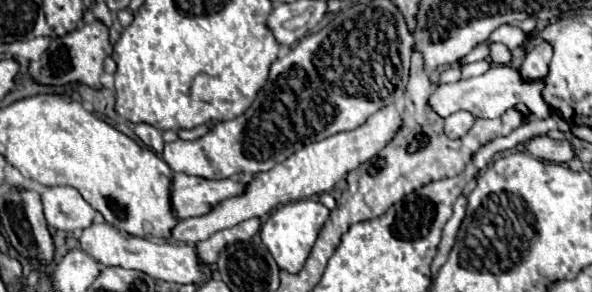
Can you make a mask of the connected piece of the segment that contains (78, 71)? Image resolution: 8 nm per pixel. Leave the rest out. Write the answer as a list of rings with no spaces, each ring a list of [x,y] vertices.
[[[94,19],[92,23],[84,23],[82,27],[64,37],[50,39],[50,47],[46,49],[46,53],[40,59],[30,61],[28,75],[38,85],[64,87],[70,83],[82,83],[90,89],[102,89],[100,83],[100,75],[104,73],[102,63],[104,57],[108,57],[110,53],[112,45],[108,43],[108,27],[100,19]]]

